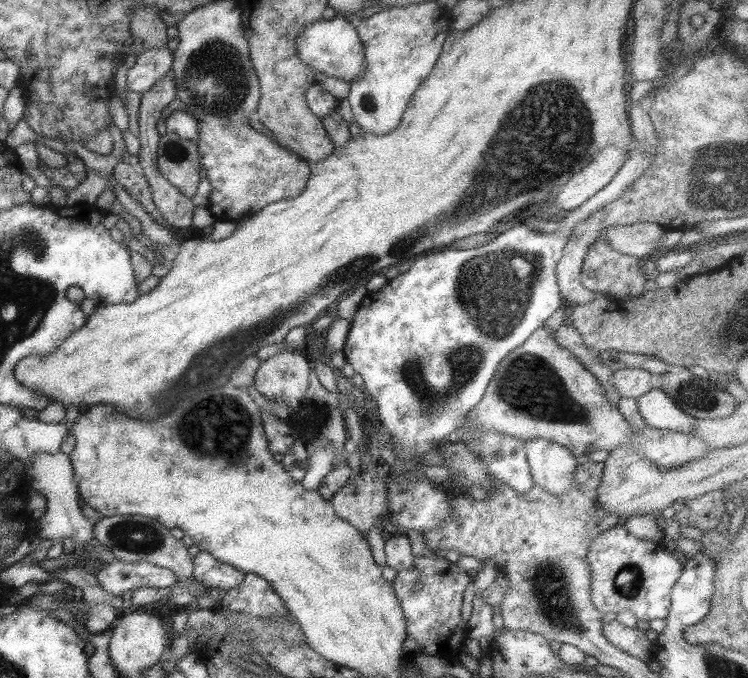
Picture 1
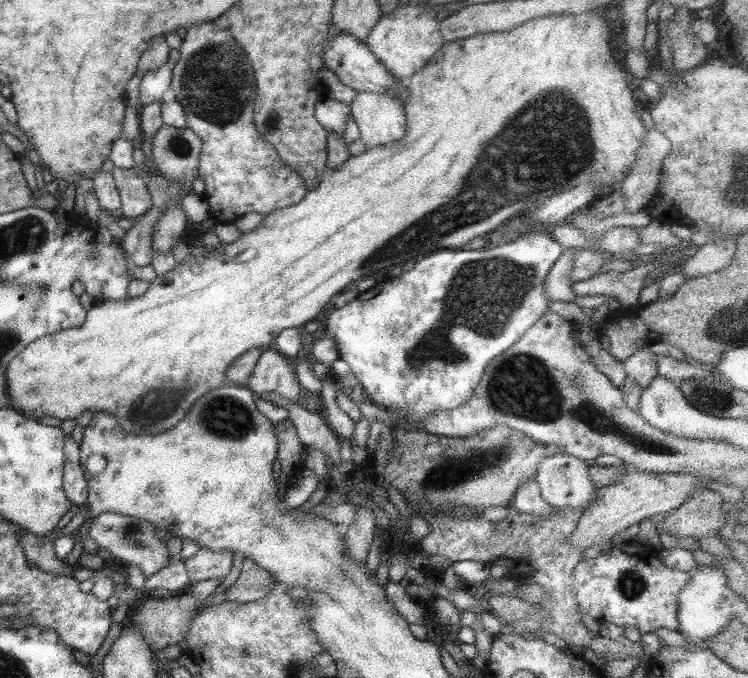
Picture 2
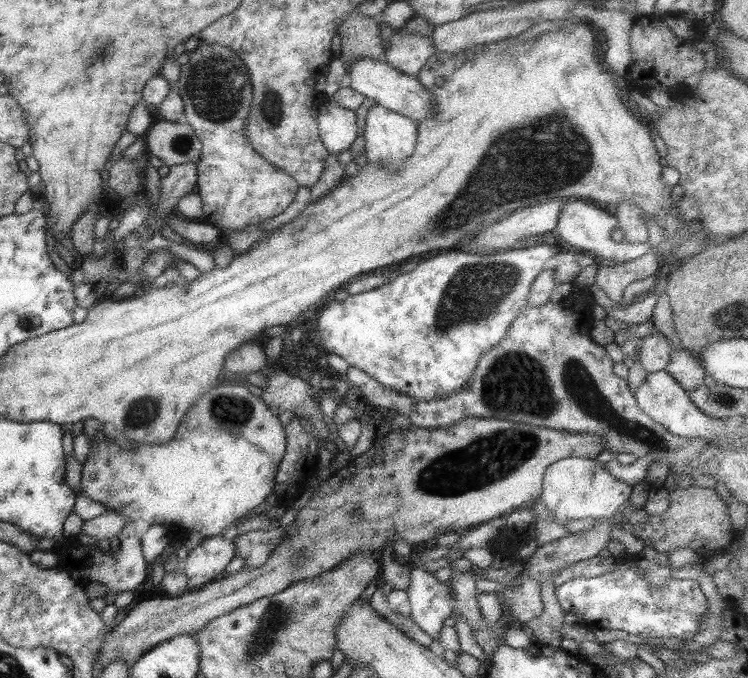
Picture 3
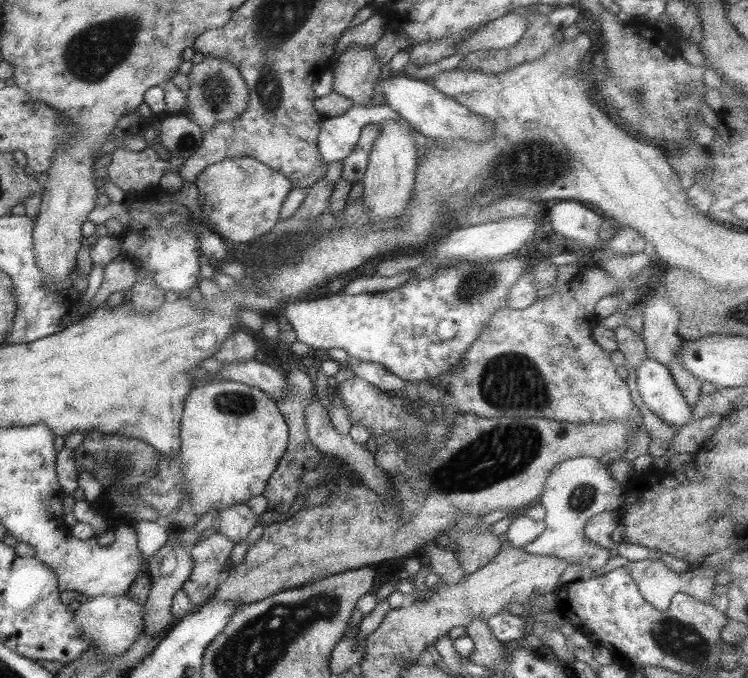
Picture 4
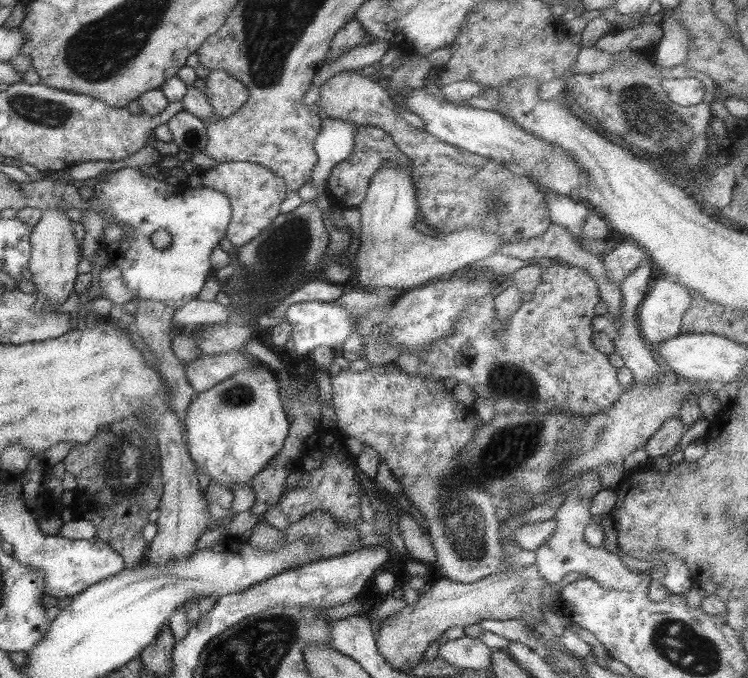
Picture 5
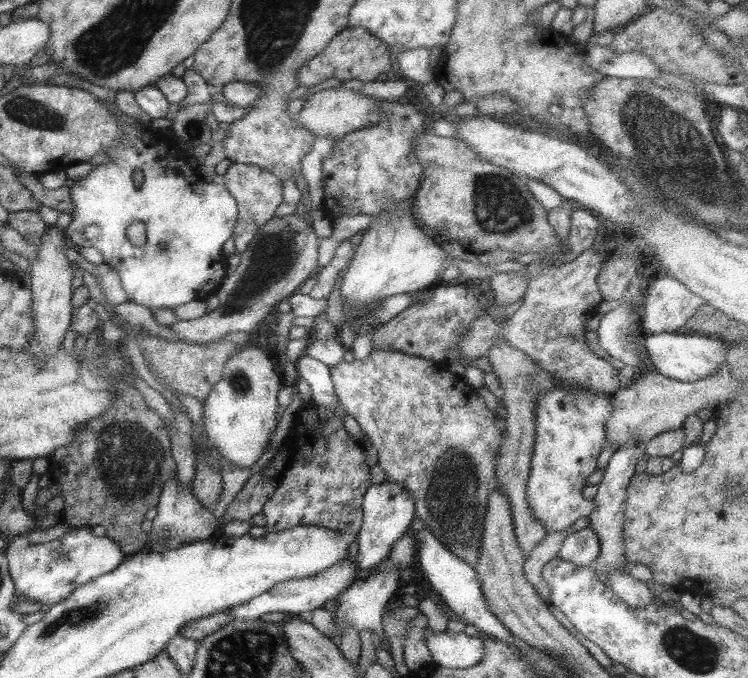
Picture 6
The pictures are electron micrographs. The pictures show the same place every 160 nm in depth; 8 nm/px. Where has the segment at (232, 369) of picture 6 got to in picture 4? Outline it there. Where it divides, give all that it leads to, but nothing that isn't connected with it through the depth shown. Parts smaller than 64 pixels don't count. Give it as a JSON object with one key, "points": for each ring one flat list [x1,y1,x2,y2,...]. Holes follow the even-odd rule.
{"points":[[213,380,193,385,187,396,180,419,180,449,172,460,160,459,158,471,151,480,140,484,134,497,141,499,144,506,153,508,158,520,175,524,181,528,192,527,207,511,230,507,246,502,251,496,262,493,266,480,286,449,288,428,283,415,267,395,258,388,243,383]]}

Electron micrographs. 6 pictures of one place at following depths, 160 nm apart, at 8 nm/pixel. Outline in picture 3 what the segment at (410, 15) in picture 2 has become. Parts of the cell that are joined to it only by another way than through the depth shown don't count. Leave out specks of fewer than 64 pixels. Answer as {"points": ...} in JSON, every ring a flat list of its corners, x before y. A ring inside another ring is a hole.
{"points":[[397,29,393,30,388,47,380,54,379,60,385,61,389,66,407,76,415,77,433,52,430,37,404,35,400,29]]}

